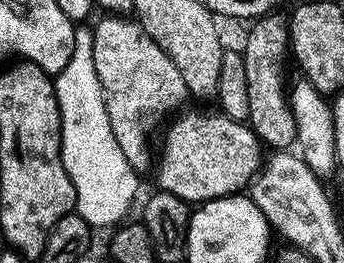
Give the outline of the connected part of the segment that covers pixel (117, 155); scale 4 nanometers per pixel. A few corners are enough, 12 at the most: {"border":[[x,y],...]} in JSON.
{"border":[[93,29],[54,87],[76,213],[129,219],[140,174],[112,132]]}

